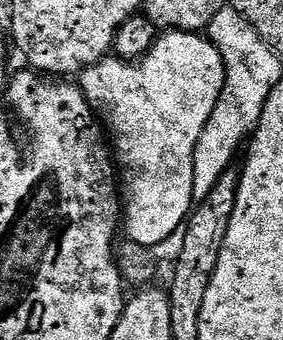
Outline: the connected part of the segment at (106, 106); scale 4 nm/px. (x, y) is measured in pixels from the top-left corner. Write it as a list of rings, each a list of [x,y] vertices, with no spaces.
[[[187,30],[164,32],[139,60],[105,56],[81,70],[78,85],[110,135],[122,179],[122,230],[127,241],[157,248],[185,225],[194,203],[194,152],[224,91],[224,57],[207,37]]]

